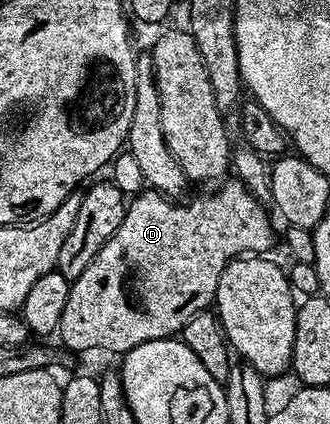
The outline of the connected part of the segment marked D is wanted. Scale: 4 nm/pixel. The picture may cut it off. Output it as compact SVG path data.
M231 181L216 188L221 190L193 202L184 200L177 204L151 188L135 195L127 203L124 219L114 236L90 260L90 268L71 283L58 338L72 350L113 350L117 356L123 356L143 342L179 335L195 314L209 309L215 303L218 280L228 263L241 256L267 255L276 238L266 206L243 182Z

